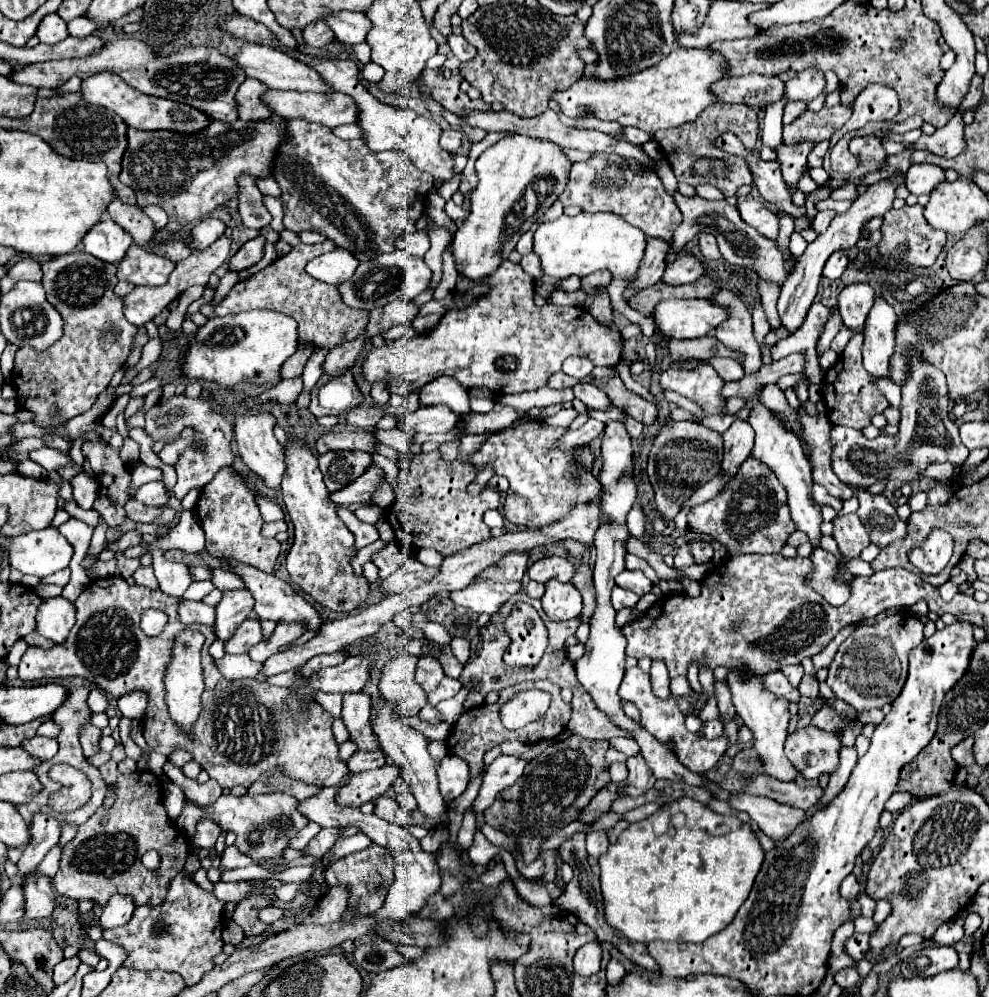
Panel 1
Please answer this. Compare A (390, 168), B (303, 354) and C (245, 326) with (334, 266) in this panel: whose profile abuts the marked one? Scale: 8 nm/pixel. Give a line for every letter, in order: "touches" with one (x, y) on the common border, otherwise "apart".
A: touches (349, 252)
B: apart
C: apart

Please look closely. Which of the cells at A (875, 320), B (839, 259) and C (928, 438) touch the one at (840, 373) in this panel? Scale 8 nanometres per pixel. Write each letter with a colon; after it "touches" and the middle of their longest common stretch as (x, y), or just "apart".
A: touches (862, 357)
B: apart
C: touches (847, 426)

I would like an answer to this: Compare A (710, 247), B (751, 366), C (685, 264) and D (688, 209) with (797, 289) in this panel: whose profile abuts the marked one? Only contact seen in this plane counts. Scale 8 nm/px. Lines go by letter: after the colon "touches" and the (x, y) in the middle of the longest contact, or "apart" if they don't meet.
A: apart
B: apart
C: apart
D: touches (787, 278)

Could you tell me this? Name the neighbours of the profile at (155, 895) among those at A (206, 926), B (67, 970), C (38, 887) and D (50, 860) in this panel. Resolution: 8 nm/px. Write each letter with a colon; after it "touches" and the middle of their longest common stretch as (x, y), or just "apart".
A: touches (165, 895)
B: apart
C: touches (52, 886)
D: touches (58, 864)

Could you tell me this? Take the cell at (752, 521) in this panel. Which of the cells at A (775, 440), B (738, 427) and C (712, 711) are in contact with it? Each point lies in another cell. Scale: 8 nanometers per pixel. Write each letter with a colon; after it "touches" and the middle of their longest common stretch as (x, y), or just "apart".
A: touches (782, 485)
B: touches (739, 469)
C: apart

